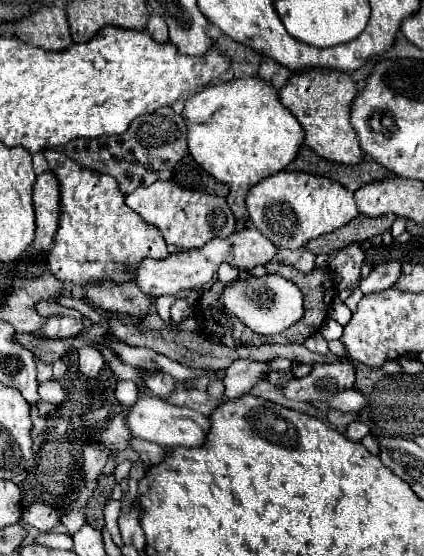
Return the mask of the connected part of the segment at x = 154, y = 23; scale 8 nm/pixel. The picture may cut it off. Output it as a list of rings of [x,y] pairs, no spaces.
[[[150,16],[148,20],[148,34],[152,36],[154,42],[166,42],[168,40],[168,28],[166,28],[166,22],[160,18],[160,16]]]

